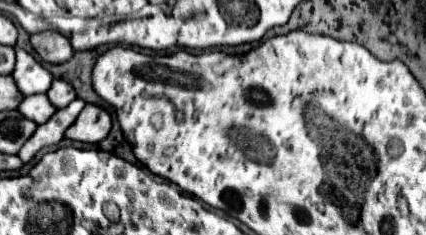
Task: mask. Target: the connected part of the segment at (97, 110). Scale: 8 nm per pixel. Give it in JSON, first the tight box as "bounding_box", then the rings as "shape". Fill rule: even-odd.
{"bounding_box":[65,105,111,143],"shape":[[[85,105],[77,121],[65,131],[65,139],[83,141],[83,143],[99,143],[109,135],[109,131],[111,131],[109,113],[97,105]]]}

